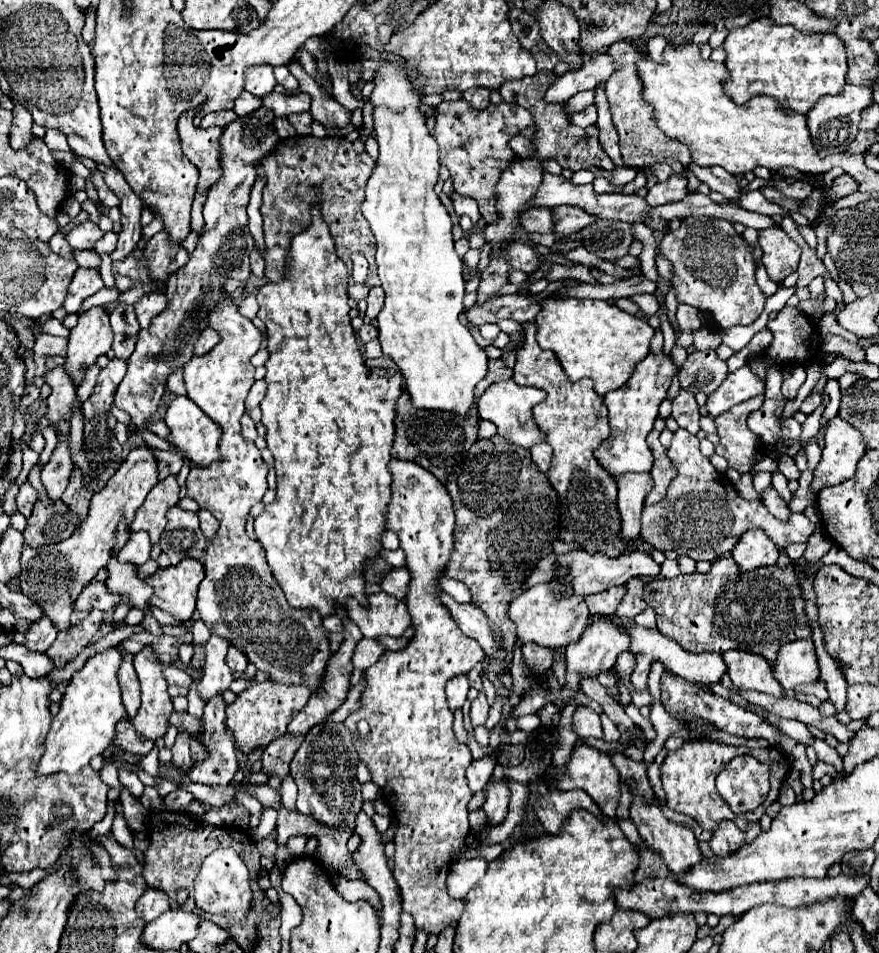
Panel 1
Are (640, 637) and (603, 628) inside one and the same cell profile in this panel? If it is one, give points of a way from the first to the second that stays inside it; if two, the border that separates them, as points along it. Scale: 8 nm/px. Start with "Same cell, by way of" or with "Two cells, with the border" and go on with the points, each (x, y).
Two cells, with the border (610, 615), (610, 620), (613, 620), (615, 623), (618, 623), (619, 625), (622, 625), (630, 633), (629, 650)

